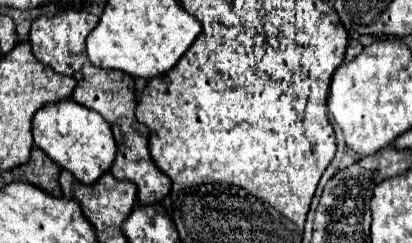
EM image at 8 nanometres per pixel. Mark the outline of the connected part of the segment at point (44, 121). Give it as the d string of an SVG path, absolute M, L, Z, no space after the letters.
M61 100L57 104L47 104L33 116L33 140L55 164L69 170L79 182L91 184L109 172L115 160L117 142L113 138L111 126L95 110L83 108L73 100Z

